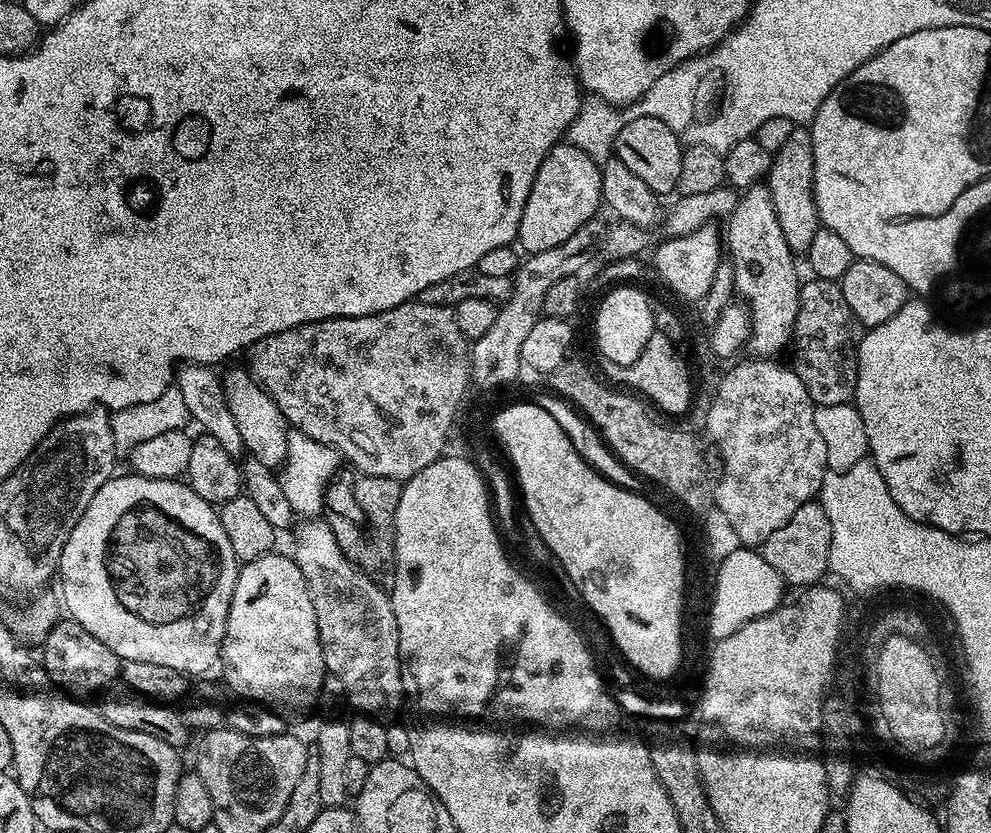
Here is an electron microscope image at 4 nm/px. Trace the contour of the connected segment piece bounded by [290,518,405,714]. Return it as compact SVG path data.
M301 519L295 530L296 541L290 555L298 570L302 570L314 602L325 669L342 682L347 703L352 703L357 713L380 714L391 704L403 705L398 622L394 618L391 595L342 554L327 519Z

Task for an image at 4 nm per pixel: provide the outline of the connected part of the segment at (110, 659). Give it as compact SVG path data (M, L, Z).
M61 618L50 630L50 634L42 641L42 667L55 687L76 698L88 698L91 692L100 694L109 686L117 683L121 659L110 646L98 642L86 626L71 618Z

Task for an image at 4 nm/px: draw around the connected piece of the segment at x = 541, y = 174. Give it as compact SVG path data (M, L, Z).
M561 142L548 151L542 166L538 166L538 174L530 186L530 198L526 198L526 206L522 210L522 222L518 226L516 240L521 249L525 248L525 253L550 250L566 242L578 226L599 213L596 211L602 208L603 194L600 171L601 165L596 164L586 150L578 150L578 146L573 144Z

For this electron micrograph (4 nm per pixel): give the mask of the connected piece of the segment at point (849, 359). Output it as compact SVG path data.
M808 278L800 285L797 321L790 343L792 371L802 378L806 394L817 406L850 404L856 398L856 351L860 345L862 325L850 310L846 294L834 280Z

